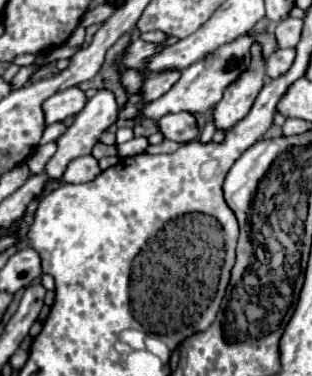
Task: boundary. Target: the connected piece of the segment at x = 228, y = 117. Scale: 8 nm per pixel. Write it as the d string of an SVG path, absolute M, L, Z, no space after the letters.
M258 43L250 47L250 59L254 59L254 63L250 63L250 71L242 71L242 79L238 79L238 83L230 83L230 87L224 91L222 103L214 107L214 123L218 129L232 129L250 111L256 95L264 85L266 69L262 47L258 47Z

